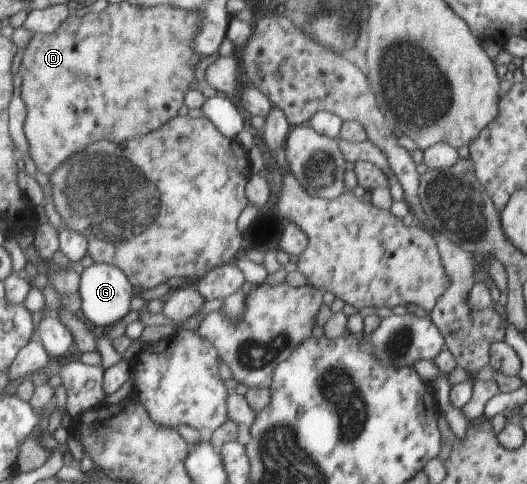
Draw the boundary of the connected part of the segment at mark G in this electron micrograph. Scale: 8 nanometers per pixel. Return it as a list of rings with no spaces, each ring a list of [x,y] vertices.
[[[95,262],[90,267],[86,267],[80,274],[80,284],[78,294],[82,299],[82,319],[88,320],[94,325],[112,325],[120,321],[128,311],[130,311],[130,301],[132,301],[131,281],[126,279],[124,271],[114,264],[106,262]]]

